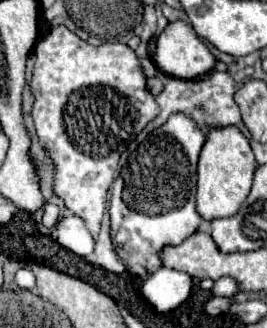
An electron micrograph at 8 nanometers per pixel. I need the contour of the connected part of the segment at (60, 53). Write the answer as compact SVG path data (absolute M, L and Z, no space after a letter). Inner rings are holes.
M60 24L56 28L52 28L52 32L36 44L34 54L36 54L36 64L34 64L34 74L32 74L32 82L30 82L30 90L34 96L32 118L34 118L38 140L40 140L40 144L46 146L48 156L54 164L52 190L58 198L64 200L64 204L70 212L74 212L76 216L80 216L86 222L93 238L98 236L100 220L102 220L102 230L96 240L96 248L90 256L90 262L106 268L108 272L122 274L124 264L116 258L112 244L110 244L110 236L108 236L110 222L108 222L108 214L104 214L106 192L116 176L118 160L120 160L122 152L128 148L128 144L132 140L136 140L136 136L144 130L144 126L158 116L160 108L156 106L154 96L146 88L146 76L142 72L138 56L126 44L108 42L102 46L92 46L92 44L80 40L64 24Z

